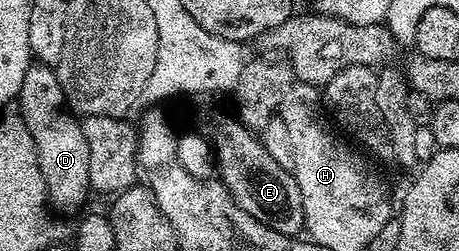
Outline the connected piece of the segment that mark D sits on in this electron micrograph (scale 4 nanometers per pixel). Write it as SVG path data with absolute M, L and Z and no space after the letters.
M33 62L31 66L29 66L28 72L26 73L26 77L22 77L22 85L20 86L20 93L18 96L18 104L20 103L20 108L18 108L18 114L21 119L24 120L24 124L26 125L26 129L30 133L30 137L34 141L34 149L38 153L38 165L42 169L42 177L46 181L46 185L48 186L48 198L50 200L51 206L53 208L61 207L64 211L72 211L75 207L80 207L84 203L84 198L87 195L90 195L90 188L88 186L88 182L90 181L90 145L86 145L86 137L84 136L84 128L82 126L81 120L77 118L75 114L70 110L67 103L64 101L64 90L62 89L62 85L58 81L58 77L56 76L55 70L47 63L38 63Z

